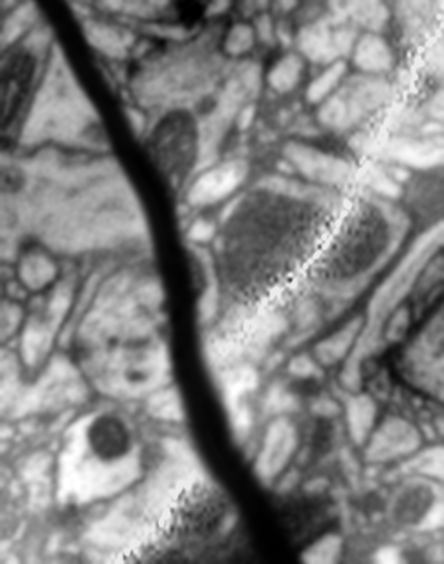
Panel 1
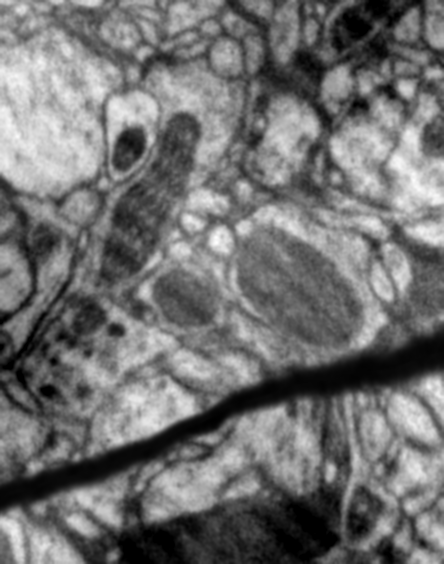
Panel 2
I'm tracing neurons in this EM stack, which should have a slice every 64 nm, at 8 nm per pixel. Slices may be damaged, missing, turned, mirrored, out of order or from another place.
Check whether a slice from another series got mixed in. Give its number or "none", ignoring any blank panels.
none

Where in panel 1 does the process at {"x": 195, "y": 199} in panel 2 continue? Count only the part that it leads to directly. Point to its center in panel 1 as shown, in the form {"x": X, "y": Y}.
{"x": 215, "y": 186}

